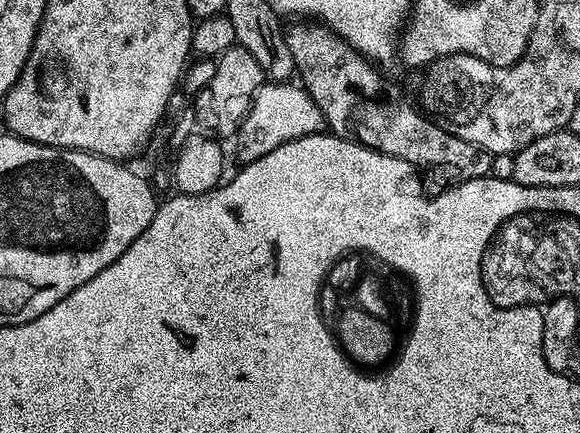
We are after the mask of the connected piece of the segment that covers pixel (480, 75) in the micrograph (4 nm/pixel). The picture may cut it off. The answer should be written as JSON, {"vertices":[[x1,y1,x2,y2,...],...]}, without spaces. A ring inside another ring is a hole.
{"vertices":[[473,55,442,57,436,63,429,63,423,75,424,84,420,87,419,106,429,116,439,117,441,120,449,119,444,121,452,125,472,123,474,117,484,114,486,101,492,96,492,88,498,82,497,68]]}

